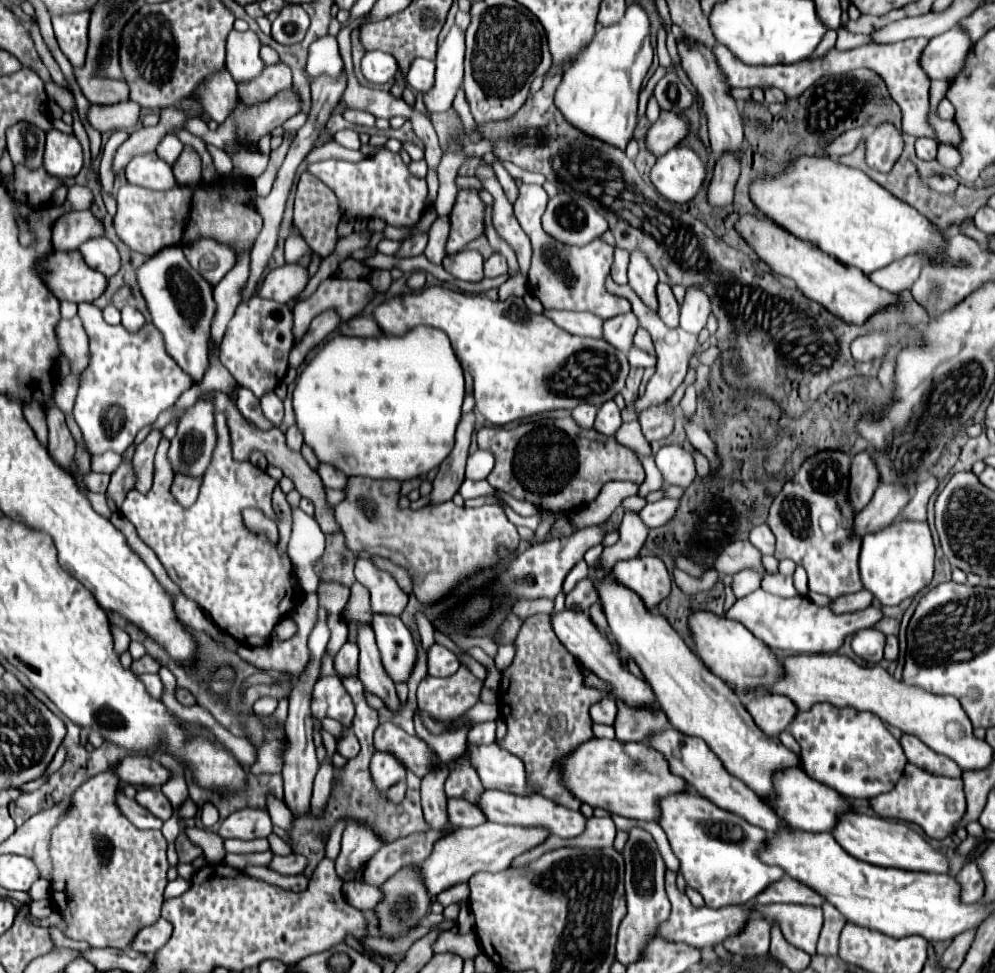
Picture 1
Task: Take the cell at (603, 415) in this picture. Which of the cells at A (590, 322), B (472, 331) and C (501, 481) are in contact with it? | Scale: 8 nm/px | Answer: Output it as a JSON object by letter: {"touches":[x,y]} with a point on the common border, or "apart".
{"A":"apart","B":{"touches":[604,402]},"C":{"touches":[602,433]}}

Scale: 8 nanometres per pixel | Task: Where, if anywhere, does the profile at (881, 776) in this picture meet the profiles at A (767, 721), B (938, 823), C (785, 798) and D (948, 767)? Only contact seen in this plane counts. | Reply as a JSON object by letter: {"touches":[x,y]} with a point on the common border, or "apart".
{"A":{"touches":[792,719]},"B":{"touches":[894,787]},"C":{"touches":[820,782]},"D":{"touches":[903,751]}}

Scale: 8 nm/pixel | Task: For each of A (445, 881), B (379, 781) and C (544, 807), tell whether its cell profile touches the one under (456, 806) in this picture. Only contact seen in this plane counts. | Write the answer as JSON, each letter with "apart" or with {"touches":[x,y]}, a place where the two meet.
{"A":{"touches":[469,827]},"B":"apart","C":{"touches":[483,813]}}

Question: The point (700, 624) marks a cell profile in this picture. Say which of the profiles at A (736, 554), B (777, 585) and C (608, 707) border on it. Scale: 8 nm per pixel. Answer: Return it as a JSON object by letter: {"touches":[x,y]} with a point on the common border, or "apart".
{"A":"apart","B":"apart","C":"apart"}

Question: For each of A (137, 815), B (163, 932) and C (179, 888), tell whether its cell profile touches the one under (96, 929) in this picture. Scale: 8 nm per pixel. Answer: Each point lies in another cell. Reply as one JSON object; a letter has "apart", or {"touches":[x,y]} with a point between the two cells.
{"A":{"touches":[128,818]},"B":{"touches":[142,928]},"C":{"touches":[164,890]}}

